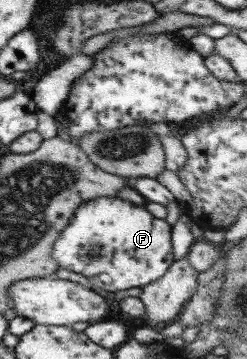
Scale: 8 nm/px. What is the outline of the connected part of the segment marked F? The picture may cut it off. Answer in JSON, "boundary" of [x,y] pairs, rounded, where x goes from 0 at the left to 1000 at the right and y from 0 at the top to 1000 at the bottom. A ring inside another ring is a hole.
{"boundary":[[[393,549],[320,571],[279,627],[215,677],[215,727],[364,780],[372,802],[466,816],[522,799],[579,799],[640,780],[704,721],[688,674],[688,627],[628,607],[583,574],[474,549]]]}

